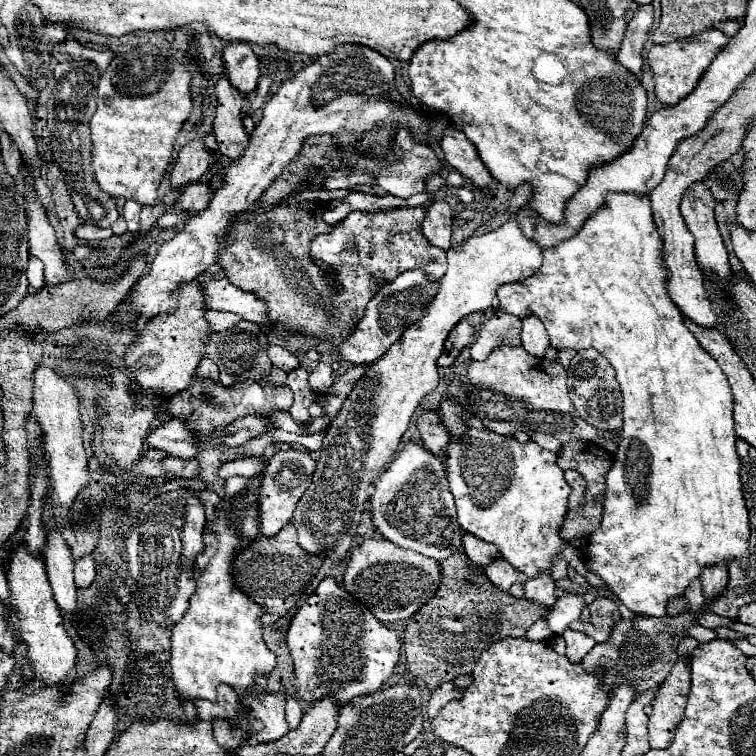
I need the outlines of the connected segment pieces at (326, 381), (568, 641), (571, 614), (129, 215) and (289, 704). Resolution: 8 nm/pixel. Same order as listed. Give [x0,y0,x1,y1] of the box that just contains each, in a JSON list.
[[309,361,333,393],[563,631,595,663],[547,595,585,635],[119,201,141,229],[285,695,303,729]]

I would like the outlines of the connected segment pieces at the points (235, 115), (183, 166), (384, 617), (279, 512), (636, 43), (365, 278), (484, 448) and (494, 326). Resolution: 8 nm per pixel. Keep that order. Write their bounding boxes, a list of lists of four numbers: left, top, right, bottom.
[[213,75,249,159],[171,139,211,189],[343,539,441,623],[259,449,315,537],[617,5,653,77],[311,207,447,341],[443,429,607,587],[471,309,521,361]]

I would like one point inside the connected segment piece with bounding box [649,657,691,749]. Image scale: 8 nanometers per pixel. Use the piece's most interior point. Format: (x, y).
(670, 703)

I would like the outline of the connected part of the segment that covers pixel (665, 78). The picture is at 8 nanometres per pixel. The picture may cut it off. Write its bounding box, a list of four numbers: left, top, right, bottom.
[647,29,727,105]

